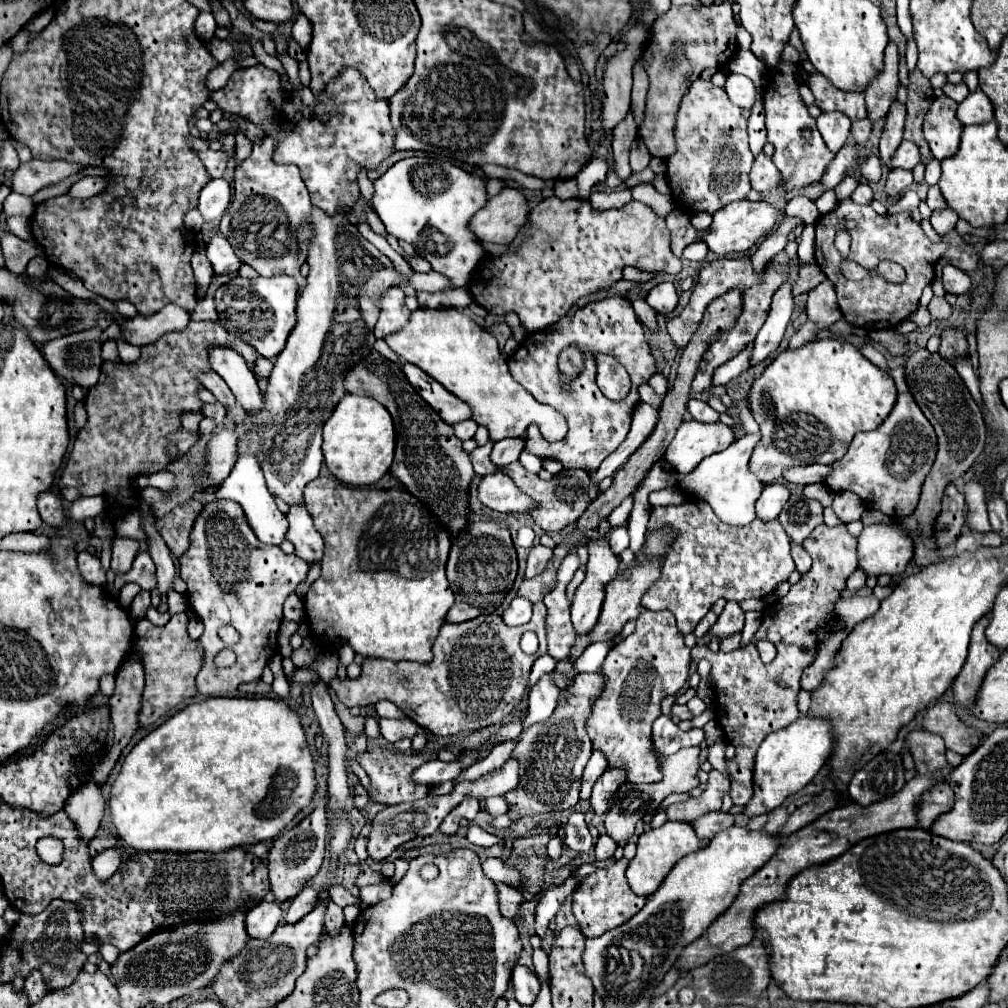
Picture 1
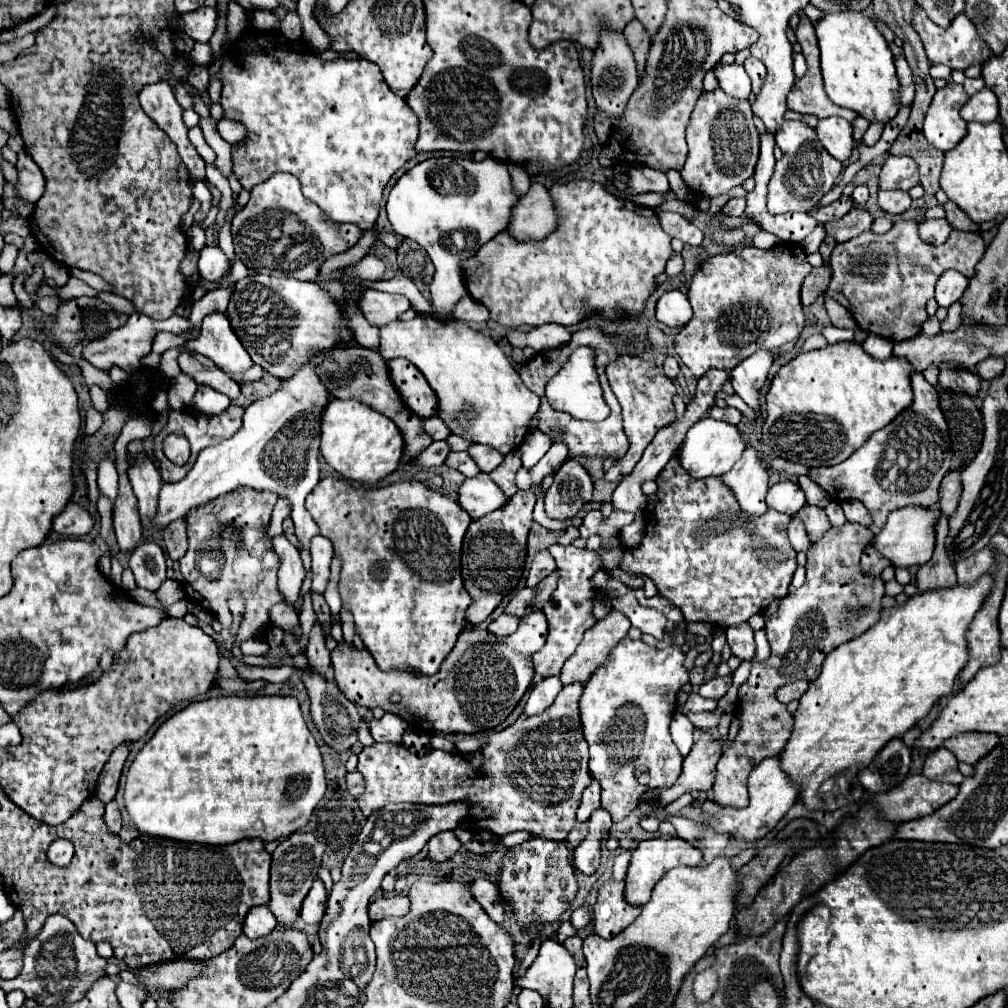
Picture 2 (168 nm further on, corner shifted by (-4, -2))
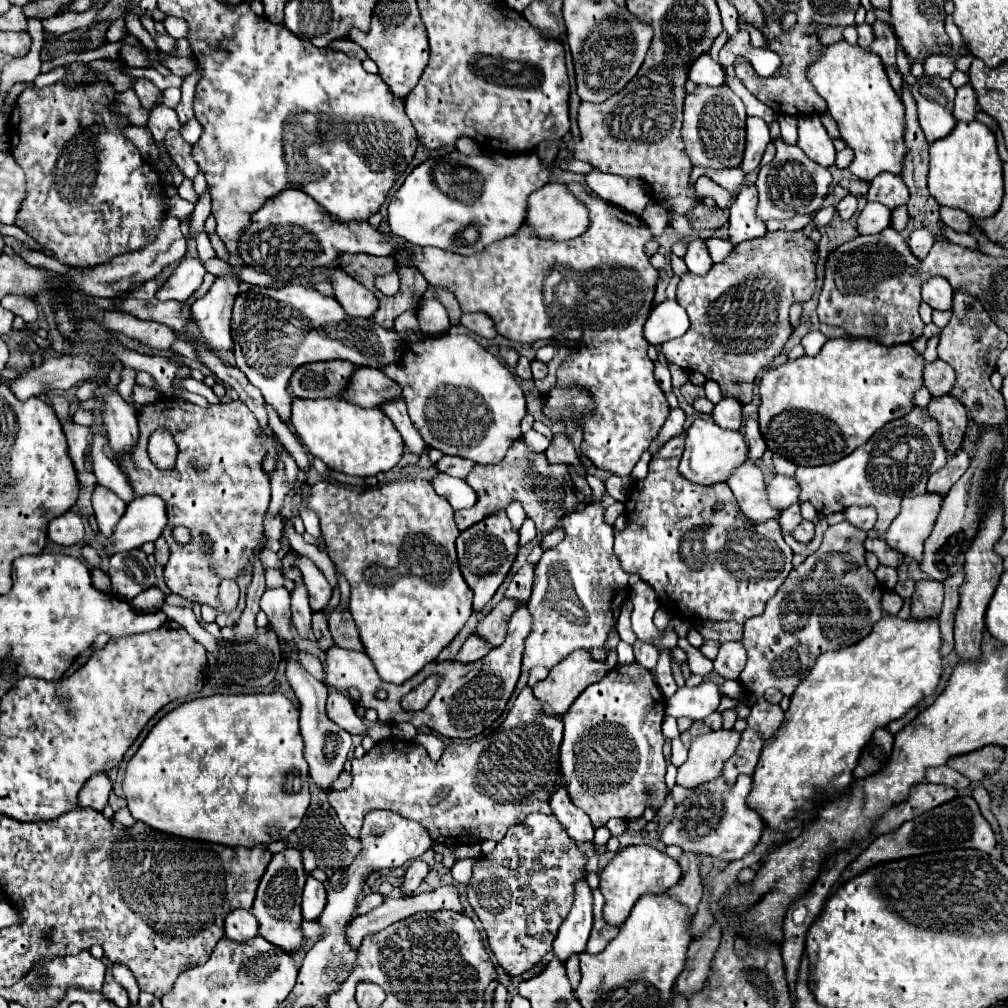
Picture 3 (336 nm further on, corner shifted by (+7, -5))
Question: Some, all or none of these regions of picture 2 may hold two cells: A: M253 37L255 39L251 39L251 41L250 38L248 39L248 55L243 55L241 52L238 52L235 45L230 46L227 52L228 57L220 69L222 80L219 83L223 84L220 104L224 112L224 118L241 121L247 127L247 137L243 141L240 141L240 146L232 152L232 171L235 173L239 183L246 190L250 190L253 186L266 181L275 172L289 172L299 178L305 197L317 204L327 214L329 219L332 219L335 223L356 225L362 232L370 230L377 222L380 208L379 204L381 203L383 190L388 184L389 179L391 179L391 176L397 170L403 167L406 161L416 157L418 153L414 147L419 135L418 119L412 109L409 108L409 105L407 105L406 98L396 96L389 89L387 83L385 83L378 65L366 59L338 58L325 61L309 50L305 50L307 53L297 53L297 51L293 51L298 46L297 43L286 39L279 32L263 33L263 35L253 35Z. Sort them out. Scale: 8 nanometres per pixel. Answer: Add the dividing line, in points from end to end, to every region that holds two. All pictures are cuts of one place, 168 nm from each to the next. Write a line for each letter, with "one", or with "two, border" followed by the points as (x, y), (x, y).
A: one

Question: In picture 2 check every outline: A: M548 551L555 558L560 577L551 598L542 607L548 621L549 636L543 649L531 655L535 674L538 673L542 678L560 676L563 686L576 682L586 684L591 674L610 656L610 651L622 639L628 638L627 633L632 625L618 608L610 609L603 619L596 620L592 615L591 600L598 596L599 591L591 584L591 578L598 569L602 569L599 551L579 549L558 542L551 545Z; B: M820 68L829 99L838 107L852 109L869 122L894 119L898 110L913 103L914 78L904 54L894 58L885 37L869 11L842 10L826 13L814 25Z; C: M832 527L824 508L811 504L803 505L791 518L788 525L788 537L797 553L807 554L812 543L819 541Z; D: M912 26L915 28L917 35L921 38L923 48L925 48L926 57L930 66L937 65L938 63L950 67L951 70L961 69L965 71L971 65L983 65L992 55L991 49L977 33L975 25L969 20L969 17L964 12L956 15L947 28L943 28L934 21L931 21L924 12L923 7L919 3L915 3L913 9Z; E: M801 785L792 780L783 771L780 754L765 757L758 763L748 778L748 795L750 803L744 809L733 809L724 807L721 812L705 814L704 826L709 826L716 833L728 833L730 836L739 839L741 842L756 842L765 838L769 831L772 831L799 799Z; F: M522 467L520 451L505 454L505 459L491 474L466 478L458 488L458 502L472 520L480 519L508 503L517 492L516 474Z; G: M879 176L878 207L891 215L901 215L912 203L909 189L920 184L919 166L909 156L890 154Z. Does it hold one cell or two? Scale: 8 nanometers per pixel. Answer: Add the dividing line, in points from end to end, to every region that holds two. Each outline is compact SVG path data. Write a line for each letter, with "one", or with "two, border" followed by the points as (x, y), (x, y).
A: two, border (596, 620), (583, 634), (576, 649), (562, 665), (560, 675)
B: two, border (894, 58), (895, 75), (899, 86), (898, 103), (900, 107)
C: two, border (793, 516), (802, 523), (806, 535), (812, 542)
D: one
E: one
F: two, border (490, 474), (490, 478), (509, 497)
G: two, border (880, 190), (901, 188), (907, 192)

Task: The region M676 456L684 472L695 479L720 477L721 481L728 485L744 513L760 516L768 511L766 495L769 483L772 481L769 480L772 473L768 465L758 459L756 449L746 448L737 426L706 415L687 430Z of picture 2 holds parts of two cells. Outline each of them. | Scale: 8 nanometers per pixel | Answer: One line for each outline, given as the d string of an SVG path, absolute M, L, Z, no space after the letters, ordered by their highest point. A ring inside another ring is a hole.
M706 415L687 430L676 456L678 456L684 472L691 477L695 479L718 478L722 473L728 473L731 470L731 467L745 452L745 448L744 439L737 426Z
M745 448L745 452L728 473L722 473L721 481L728 485L731 494L738 501L739 508L752 516L760 516L768 511L766 495L772 479L766 463L758 459L758 451Z

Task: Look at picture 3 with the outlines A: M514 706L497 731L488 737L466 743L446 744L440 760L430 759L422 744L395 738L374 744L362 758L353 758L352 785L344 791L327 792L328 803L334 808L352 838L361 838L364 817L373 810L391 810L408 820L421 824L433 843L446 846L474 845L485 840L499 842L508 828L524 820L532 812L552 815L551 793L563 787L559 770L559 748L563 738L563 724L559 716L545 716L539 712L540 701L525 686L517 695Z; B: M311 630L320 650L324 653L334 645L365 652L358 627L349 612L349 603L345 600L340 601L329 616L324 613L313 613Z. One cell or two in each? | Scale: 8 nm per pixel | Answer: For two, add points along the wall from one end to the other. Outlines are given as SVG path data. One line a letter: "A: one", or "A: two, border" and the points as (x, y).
A: one
B: two, border (327, 616), (326, 623), (334, 644)

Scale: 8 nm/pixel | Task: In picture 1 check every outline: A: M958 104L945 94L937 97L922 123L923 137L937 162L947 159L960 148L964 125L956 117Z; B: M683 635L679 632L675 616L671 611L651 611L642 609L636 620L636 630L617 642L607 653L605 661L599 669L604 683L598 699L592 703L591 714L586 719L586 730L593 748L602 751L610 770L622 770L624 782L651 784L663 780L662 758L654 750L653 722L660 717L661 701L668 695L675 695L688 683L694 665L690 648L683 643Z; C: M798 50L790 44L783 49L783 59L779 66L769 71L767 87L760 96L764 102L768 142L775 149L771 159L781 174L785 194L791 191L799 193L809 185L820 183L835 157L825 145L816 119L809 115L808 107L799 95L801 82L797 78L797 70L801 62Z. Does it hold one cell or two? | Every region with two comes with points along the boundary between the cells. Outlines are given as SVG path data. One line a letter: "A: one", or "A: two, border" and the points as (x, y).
A: one
B: one
C: one

